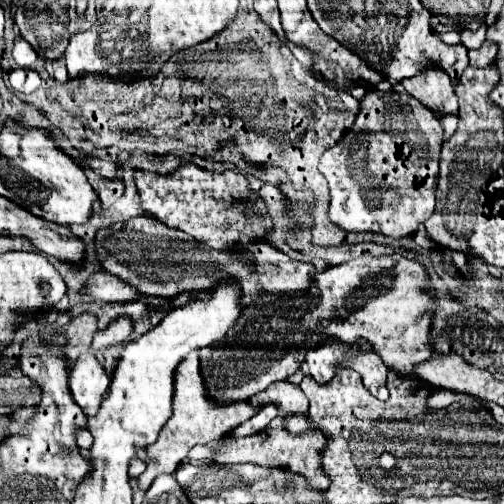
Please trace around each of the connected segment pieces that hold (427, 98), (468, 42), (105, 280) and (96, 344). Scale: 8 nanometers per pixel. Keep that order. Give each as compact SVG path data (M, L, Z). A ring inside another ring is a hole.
M427 70L417 74L415 78L401 82L403 90L423 102L437 118L445 118L447 114L459 114L457 96L449 76L441 70Z
M481 26L477 32L469 32L469 30L463 30L463 36L461 36L461 44L471 50L471 48L477 48L481 46L485 40L485 26Z
M93 274L85 294L93 300L101 300L101 302L119 302L119 304L127 304L127 302L135 302L141 294L137 292L135 286L123 282L121 278L113 276L113 274Z
M117 318L109 324L109 328L95 332L93 336L93 348L109 348L109 346L119 346L123 342L127 342L133 334L133 322L123 318Z

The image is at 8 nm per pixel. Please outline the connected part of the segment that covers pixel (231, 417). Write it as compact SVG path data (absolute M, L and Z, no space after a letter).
M195 352L187 354L185 360L181 360L181 364L175 368L175 374L173 374L173 406L171 408L173 408L171 418L167 420L165 428L157 436L157 442L149 444L145 448L147 468L137 478L137 486L143 492L149 488L149 484L153 482L155 476L159 476L163 472L175 472L177 466L183 462L183 458L187 456L187 452L195 444L207 444L211 440L219 440L233 426L243 424L245 420L249 420L257 412L249 402L219 406L213 400L209 400L207 394L205 394L205 388L203 388L203 380L201 380L201 374L199 374L199 358L197 358Z

